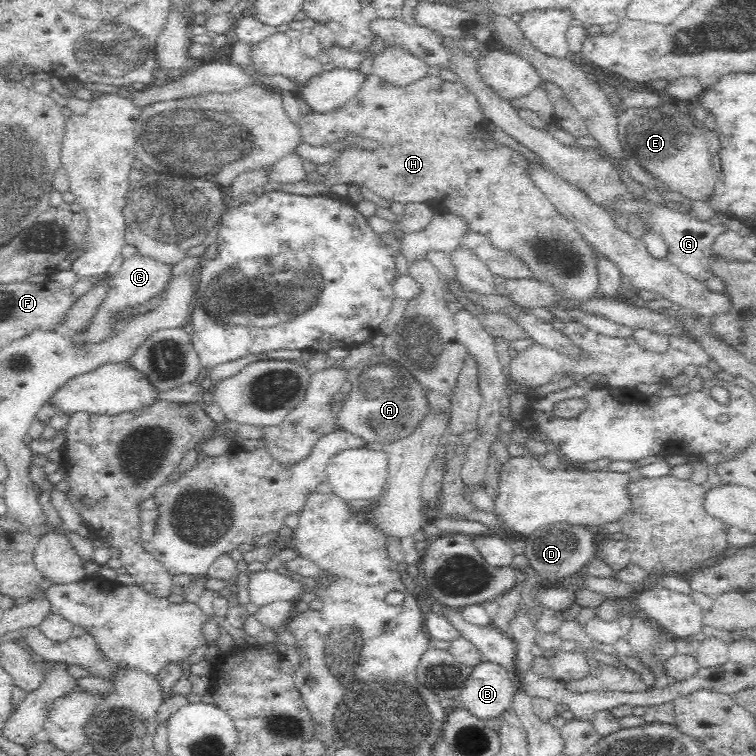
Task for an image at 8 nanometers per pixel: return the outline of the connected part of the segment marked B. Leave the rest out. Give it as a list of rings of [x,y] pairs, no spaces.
[[[486,661],[473,668],[457,704],[482,721],[492,720],[511,706],[516,691],[512,675],[499,664]]]

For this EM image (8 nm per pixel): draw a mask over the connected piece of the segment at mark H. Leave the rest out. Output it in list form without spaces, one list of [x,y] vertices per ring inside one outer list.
[[[371,72],[369,75],[365,75],[364,80],[360,84],[360,90],[350,100],[346,101],[338,110],[331,112],[330,114],[318,114],[308,113],[307,115],[300,115],[296,119],[296,124],[299,128],[299,135],[304,143],[313,145],[322,145],[336,138],[342,138],[342,136],[358,135],[367,136],[373,138],[380,143],[380,146],[374,152],[363,151],[362,149],[350,149],[344,151],[335,161],[332,162],[331,169],[327,173],[322,173],[322,180],[320,182],[312,183],[304,181],[301,184],[290,183],[285,187],[288,191],[306,191],[307,194],[326,195],[327,192],[332,190],[332,186],[336,184],[349,184],[356,182],[360,186],[364,186],[366,190],[370,190],[372,194],[388,200],[388,202],[399,202],[402,204],[408,204],[410,202],[423,202],[431,200],[429,206],[434,210],[454,210],[454,212],[462,212],[462,214],[468,219],[472,232],[484,235],[490,239],[493,244],[498,248],[508,250],[511,248],[516,254],[523,256],[530,268],[535,272],[535,278],[542,282],[549,282],[553,284],[557,290],[561,290],[565,294],[565,298],[579,298],[580,300],[586,300],[586,298],[592,298],[592,296],[599,296],[598,288],[598,271],[596,270],[596,259],[594,259],[594,253],[590,249],[587,240],[578,232],[575,224],[568,220],[550,201],[546,196],[546,193],[536,184],[536,181],[531,175],[531,168],[534,163],[531,163],[522,152],[511,149],[494,141],[489,132],[486,132],[484,126],[482,126],[483,115],[482,108],[479,106],[479,101],[475,97],[475,94],[468,89],[460,80],[452,81],[443,80],[439,76],[426,75],[420,80],[406,84],[406,86],[396,86],[386,82],[381,76],[378,76]]]

